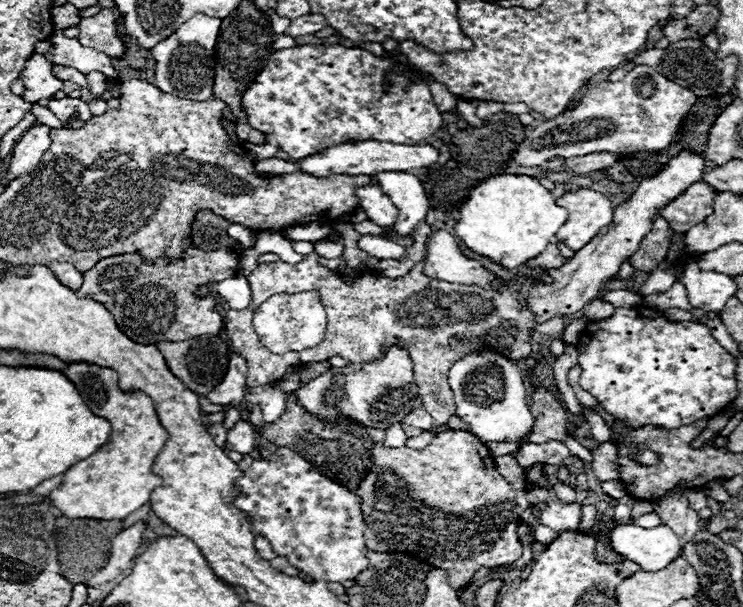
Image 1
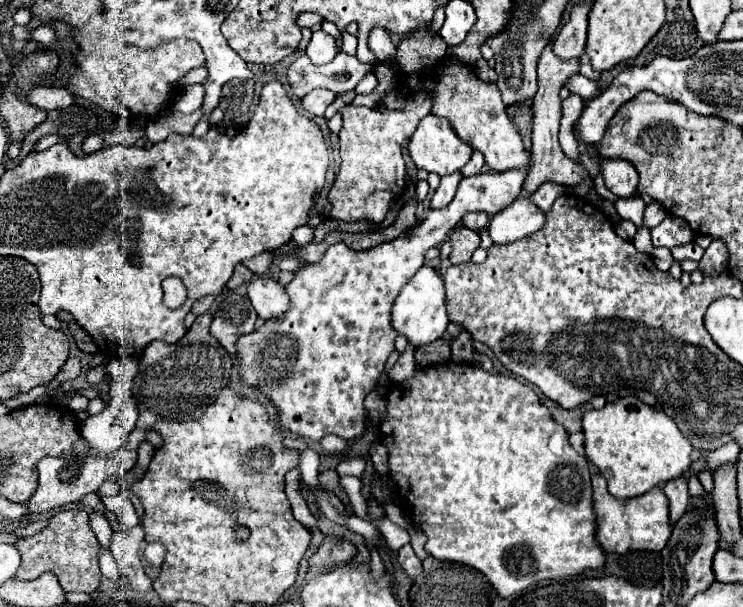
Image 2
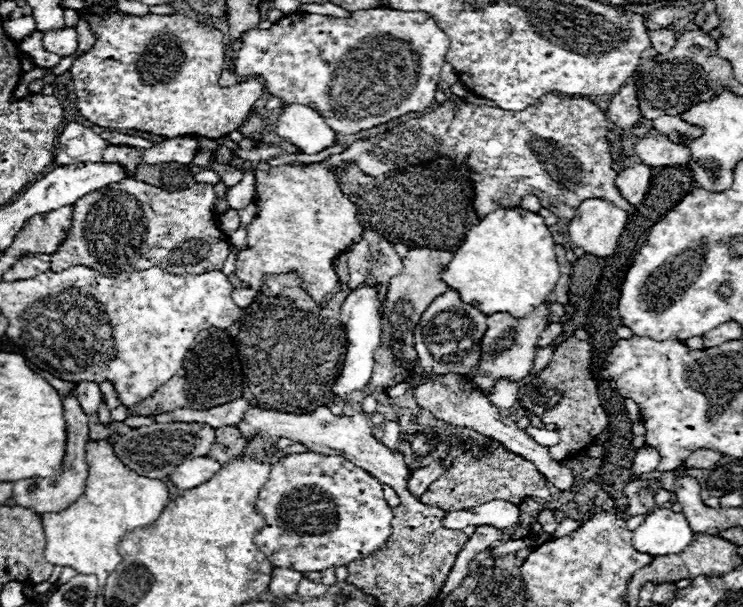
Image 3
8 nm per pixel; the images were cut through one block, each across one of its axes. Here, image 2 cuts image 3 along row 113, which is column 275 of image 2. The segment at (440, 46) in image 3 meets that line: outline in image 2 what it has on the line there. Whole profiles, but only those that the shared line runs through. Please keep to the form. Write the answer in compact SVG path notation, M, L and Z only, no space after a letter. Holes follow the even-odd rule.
M520 170L462 178L454 200L446 208L430 210L424 222L418 222L414 228L410 228L410 232L398 236L396 240L362 252L348 248L344 242L338 242L324 252L320 262L300 266L292 282L284 286L290 298L290 306L284 316L266 320L260 328L240 336L236 342L234 362L238 364L240 384L246 388L256 388L260 394L264 394L274 404L278 412L276 420L282 430L296 434L298 438L322 440L326 434L336 434L340 438L352 440L362 434L366 424L364 396L374 390L380 374L384 372L384 364L394 350L396 330L392 330L392 304L400 294L400 288L404 288L404 284L408 284L408 280L424 264L426 250L442 244L464 214L484 210L492 216L500 212L512 200L516 200L524 178L526 172Z

